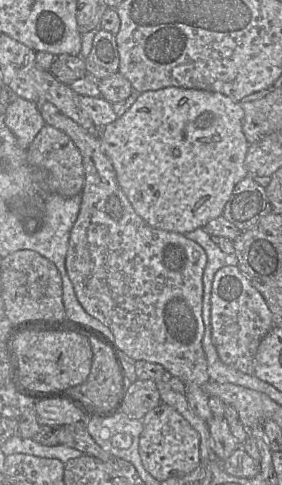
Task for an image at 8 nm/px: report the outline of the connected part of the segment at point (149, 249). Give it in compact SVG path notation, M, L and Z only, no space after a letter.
M43 102L36 105L45 124L68 135L83 159L85 182L80 194L80 211L71 230L66 254L67 274L79 303L90 316L110 329L113 342L120 352L133 361L160 364L169 376L179 378L185 384L185 395L192 411L206 422L211 420L210 397L205 392L210 377L202 347L203 273L207 264L205 250L183 234L148 225L135 212L120 188L114 166L102 150L100 137L83 129L53 104Z

